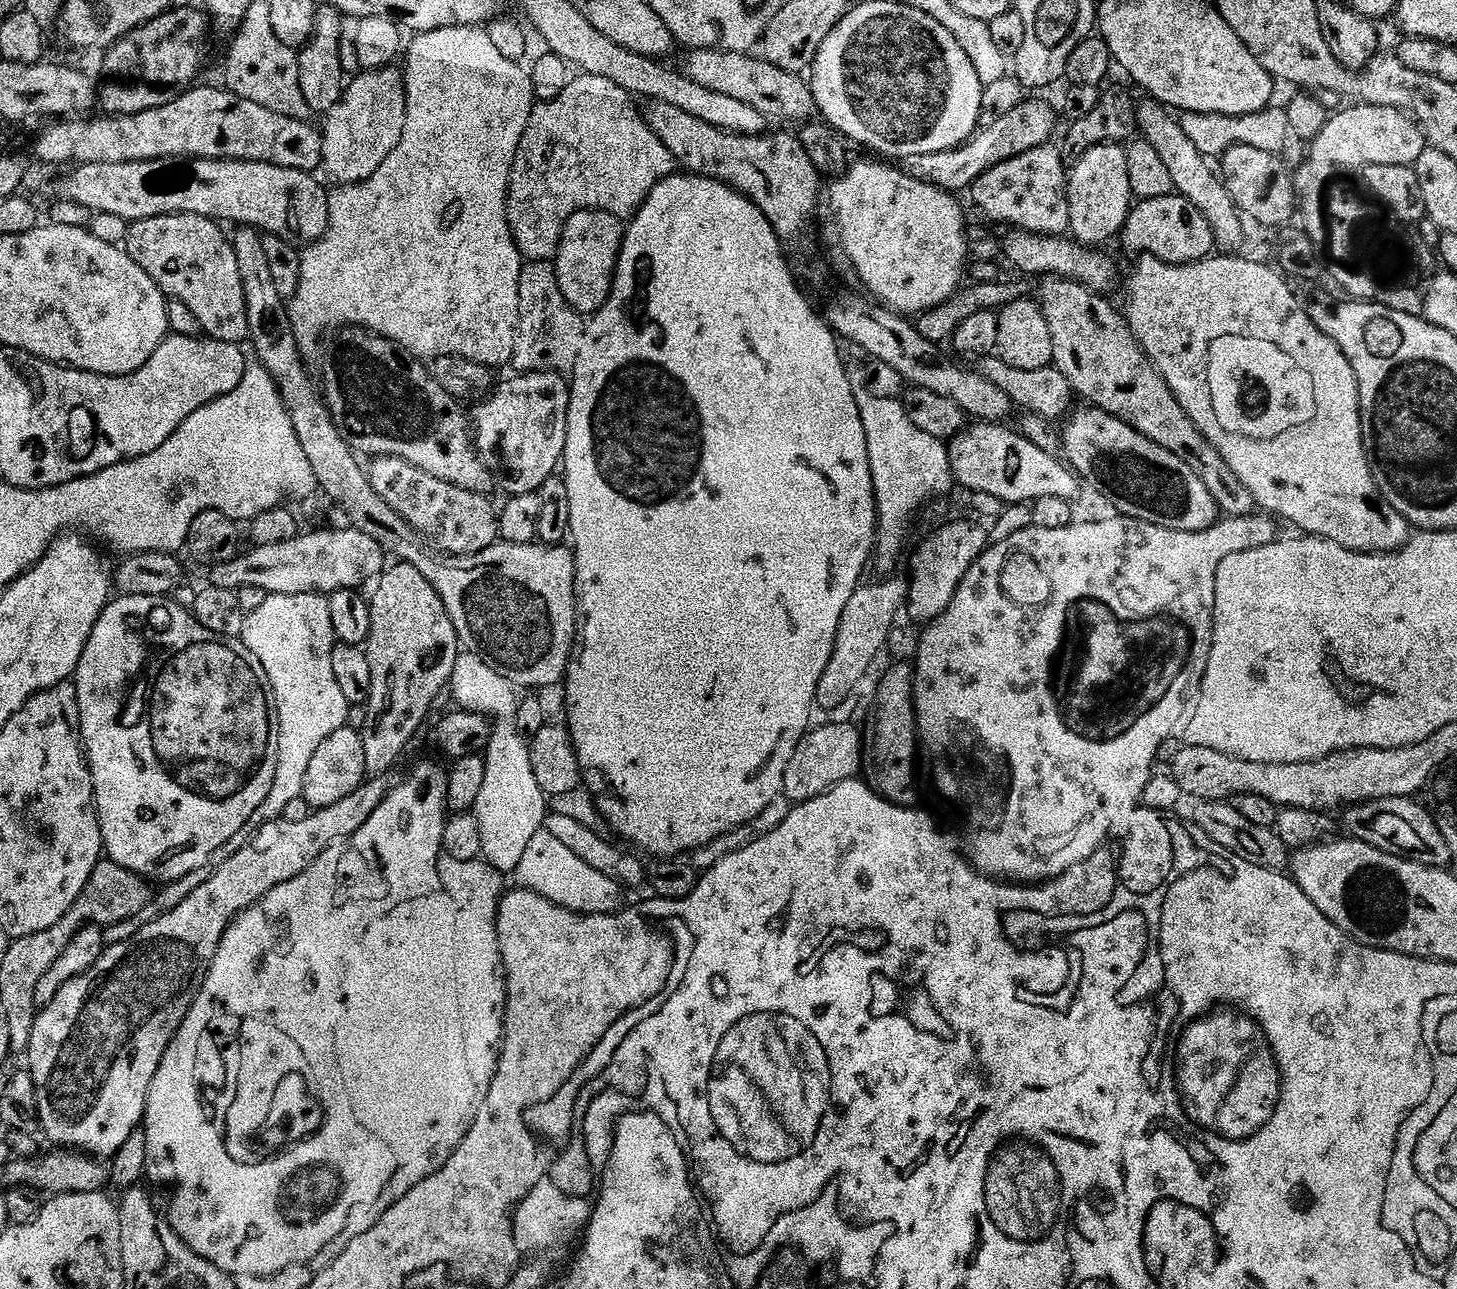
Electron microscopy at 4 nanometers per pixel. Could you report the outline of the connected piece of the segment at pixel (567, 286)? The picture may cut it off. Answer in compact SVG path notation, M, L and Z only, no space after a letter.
M608 211L579 212L574 214L560 229L560 244L556 248L554 267L560 271L560 284L564 284L564 296L576 304L576 308L596 308L596 304L604 301L604 292L608 292L608 276L612 276L620 257L620 247L624 241L625 225L621 217L612 216Z

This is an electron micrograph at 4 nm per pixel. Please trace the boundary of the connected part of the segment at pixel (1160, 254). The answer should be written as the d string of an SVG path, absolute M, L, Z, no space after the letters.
M1179 194L1139 201L1128 214L1123 238L1125 246L1135 254L1156 256L1167 264L1193 264L1196 260L1205 260L1217 247L1216 231L1206 214Z

